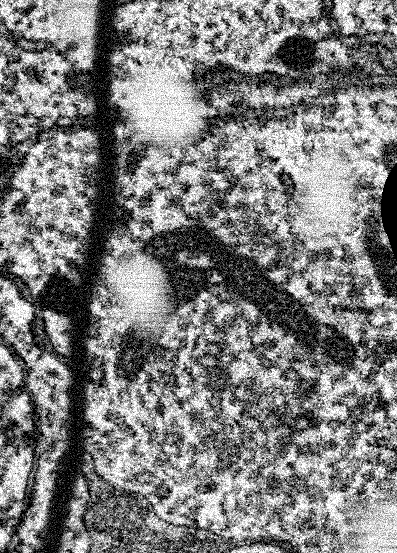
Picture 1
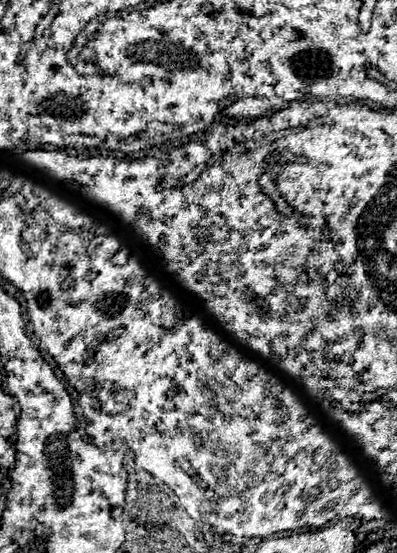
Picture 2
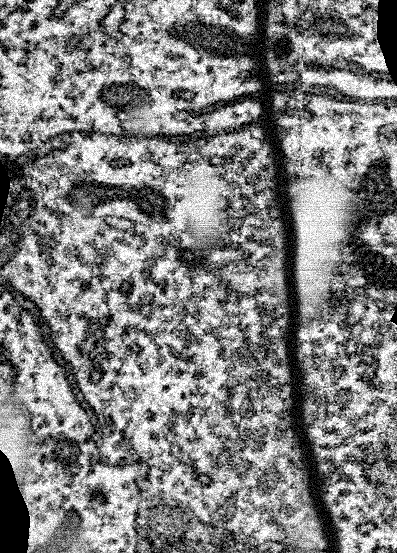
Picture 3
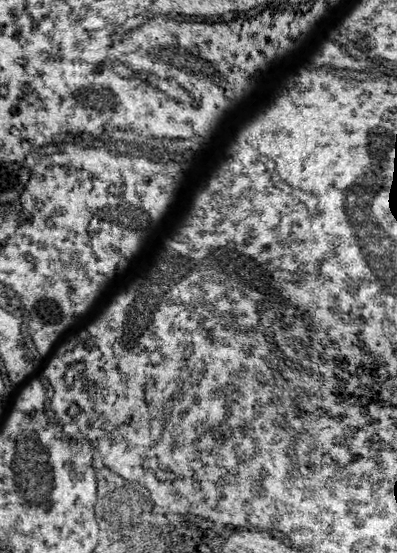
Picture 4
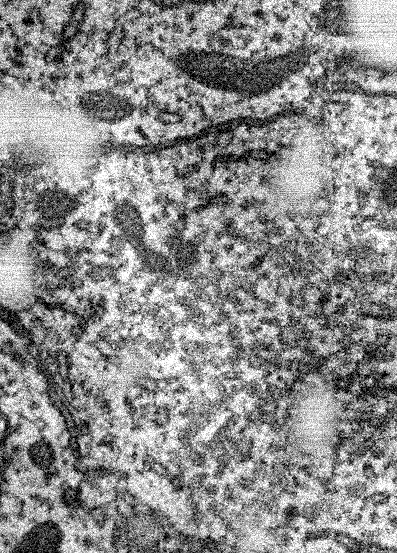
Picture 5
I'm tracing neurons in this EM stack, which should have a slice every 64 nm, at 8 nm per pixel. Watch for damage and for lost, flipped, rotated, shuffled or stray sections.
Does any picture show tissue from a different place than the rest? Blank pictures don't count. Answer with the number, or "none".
none

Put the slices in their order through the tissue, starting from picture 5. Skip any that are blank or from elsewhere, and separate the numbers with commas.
5, 3, 2, 4, 1

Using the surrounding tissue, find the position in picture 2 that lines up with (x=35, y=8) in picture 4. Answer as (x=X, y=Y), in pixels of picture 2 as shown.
(x=6, y=10)

